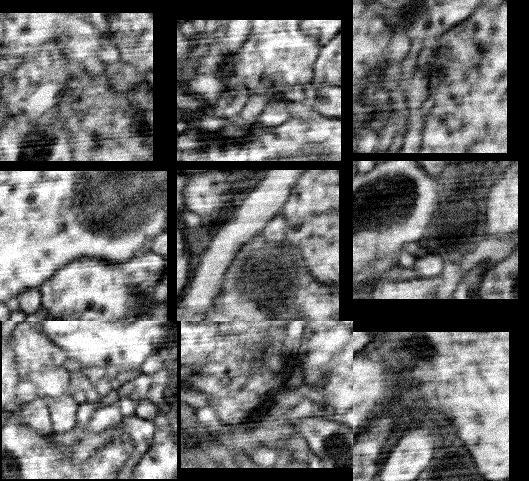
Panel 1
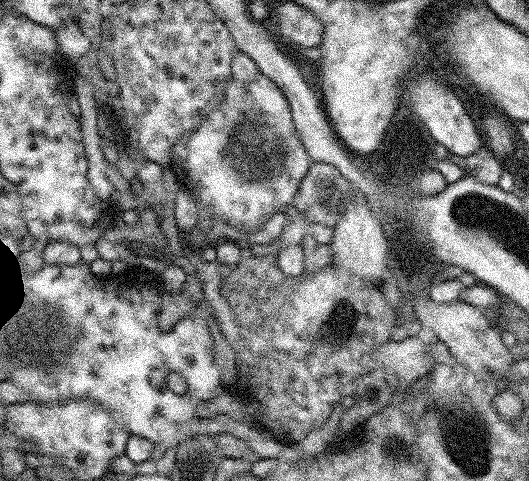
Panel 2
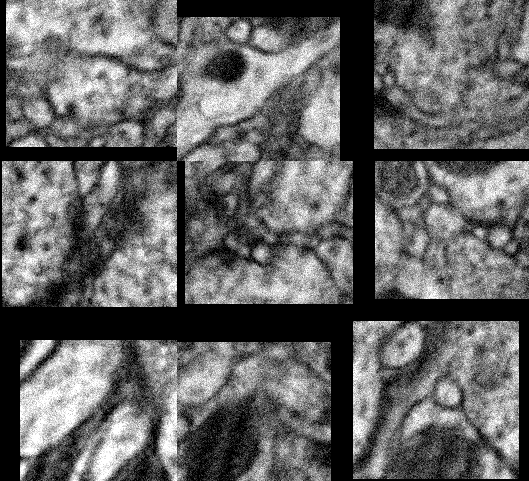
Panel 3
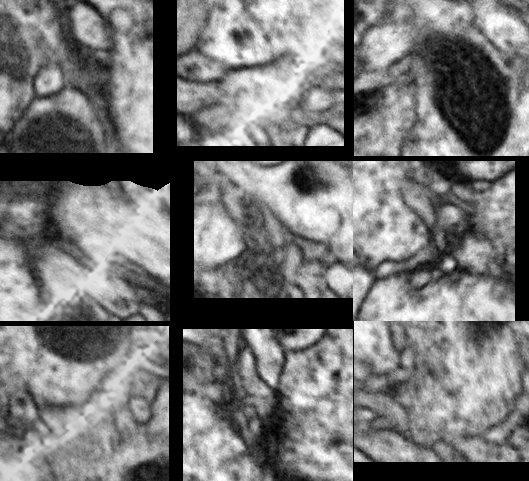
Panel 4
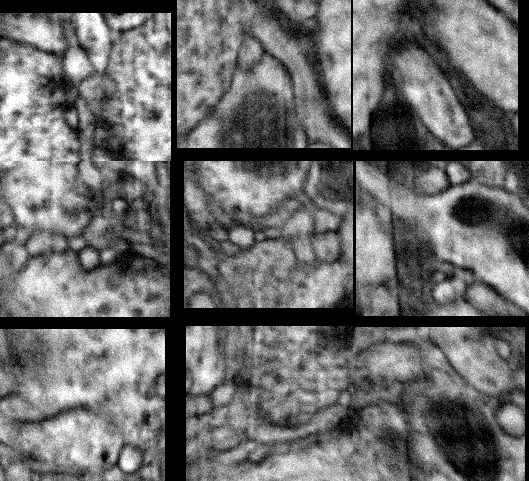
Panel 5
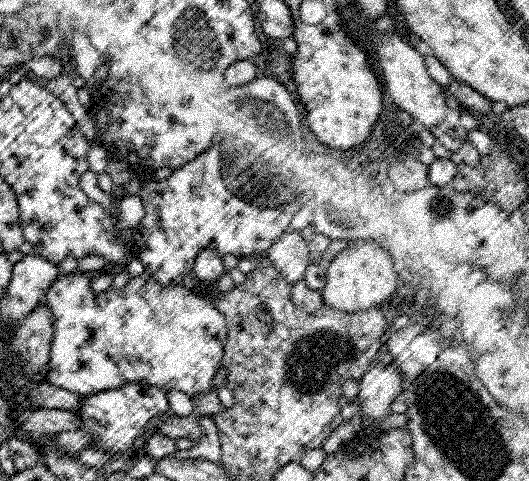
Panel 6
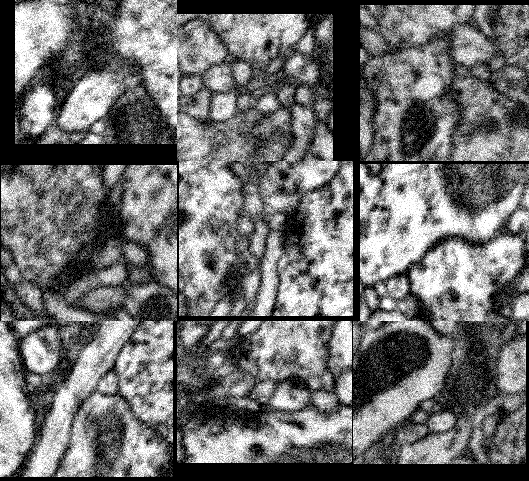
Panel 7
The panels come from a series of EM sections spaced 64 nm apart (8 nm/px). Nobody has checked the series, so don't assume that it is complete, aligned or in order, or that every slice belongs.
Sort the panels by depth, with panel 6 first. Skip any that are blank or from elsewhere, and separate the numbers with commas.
6, 4, 3, 5, 2, 7, 1

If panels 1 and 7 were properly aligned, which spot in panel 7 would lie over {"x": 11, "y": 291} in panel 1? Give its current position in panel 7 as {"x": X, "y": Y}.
{"x": 381, "y": 277}

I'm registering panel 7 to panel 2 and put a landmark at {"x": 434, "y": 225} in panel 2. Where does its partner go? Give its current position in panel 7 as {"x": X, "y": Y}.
{"x": 447, "y": 361}

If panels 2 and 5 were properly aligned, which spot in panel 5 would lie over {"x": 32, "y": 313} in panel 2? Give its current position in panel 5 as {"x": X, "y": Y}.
{"x": 21, "y": 311}

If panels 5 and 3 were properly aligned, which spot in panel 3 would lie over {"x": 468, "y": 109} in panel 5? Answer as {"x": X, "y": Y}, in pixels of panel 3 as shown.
{"x": 71, "y": 457}

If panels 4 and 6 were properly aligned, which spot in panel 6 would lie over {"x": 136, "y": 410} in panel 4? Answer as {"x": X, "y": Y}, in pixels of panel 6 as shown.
{"x": 313, "y": 277}

